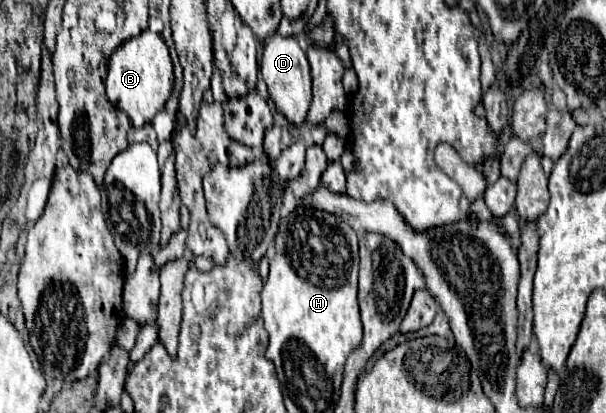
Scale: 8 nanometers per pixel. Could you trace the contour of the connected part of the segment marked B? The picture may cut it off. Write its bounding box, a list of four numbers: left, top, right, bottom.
[106,29,172,129]

